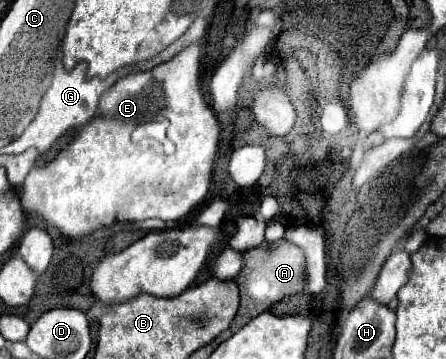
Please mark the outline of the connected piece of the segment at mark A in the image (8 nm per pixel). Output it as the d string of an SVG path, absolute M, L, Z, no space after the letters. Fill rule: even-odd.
M280 239L276 243L264 243L244 253L244 273L236 277L236 283L240 285L240 309L236 319L232 321L232 327L220 335L220 341L228 339L234 331L238 331L256 315L268 311L270 305L282 301L288 295L302 293L306 287L306 255L300 247L288 243L286 239Z

